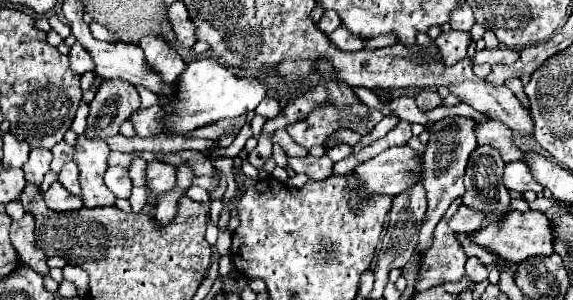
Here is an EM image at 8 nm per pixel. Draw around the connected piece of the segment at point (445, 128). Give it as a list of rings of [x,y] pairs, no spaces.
[[[450,116],[444,120],[434,122],[432,126],[428,126],[428,134],[430,140],[426,144],[426,152],[422,156],[422,182],[426,188],[426,196],[428,196],[428,212],[420,230],[420,238],[418,238],[418,248],[422,248],[422,244],[426,244],[426,240],[430,240],[430,232],[434,232],[434,224],[438,224],[438,220],[444,216],[444,212],[448,210],[448,206],[462,196],[464,192],[464,168],[468,162],[470,152],[476,148],[476,130],[478,128],[478,120],[468,118],[468,116]]]

